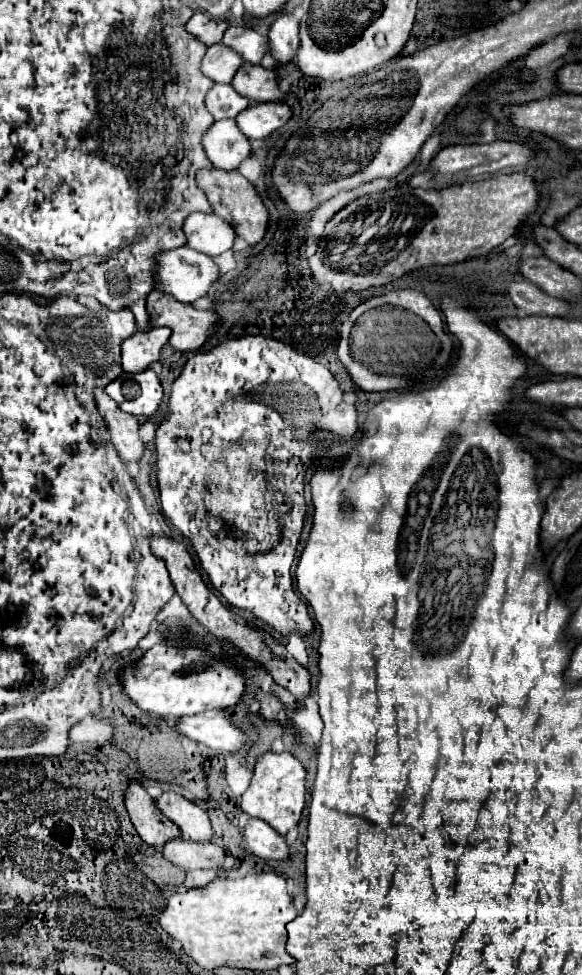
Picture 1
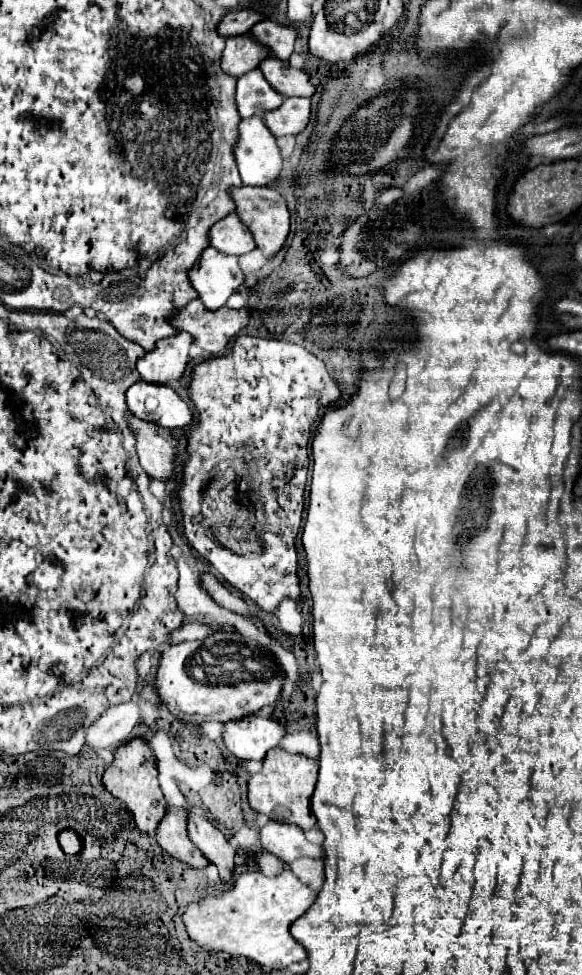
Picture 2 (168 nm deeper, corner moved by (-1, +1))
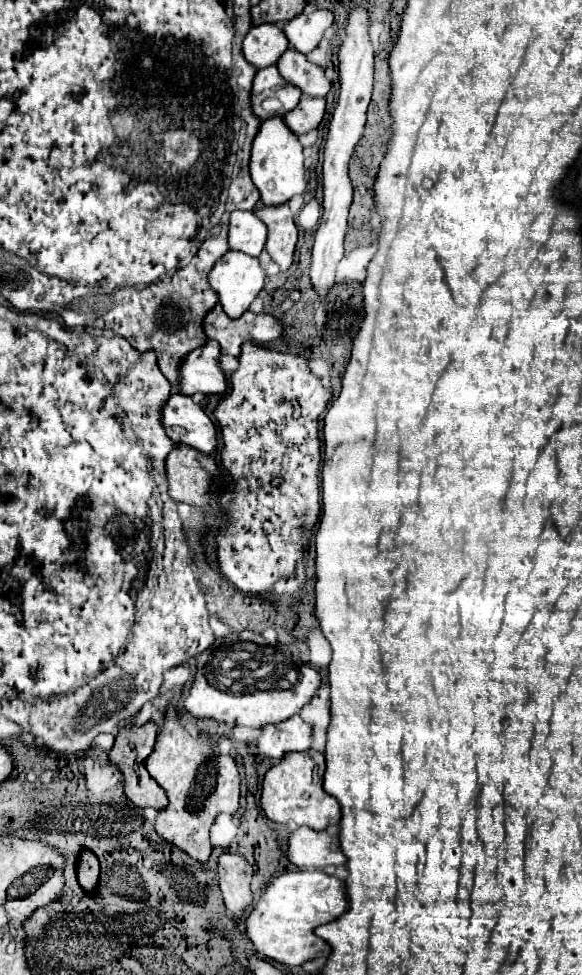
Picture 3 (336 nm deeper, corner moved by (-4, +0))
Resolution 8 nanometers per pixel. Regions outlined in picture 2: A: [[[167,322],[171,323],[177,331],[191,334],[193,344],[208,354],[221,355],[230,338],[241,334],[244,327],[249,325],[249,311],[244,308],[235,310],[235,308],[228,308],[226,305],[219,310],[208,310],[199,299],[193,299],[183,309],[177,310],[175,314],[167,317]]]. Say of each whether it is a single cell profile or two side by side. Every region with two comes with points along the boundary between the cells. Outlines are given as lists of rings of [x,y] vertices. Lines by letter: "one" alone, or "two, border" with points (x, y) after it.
A: one

